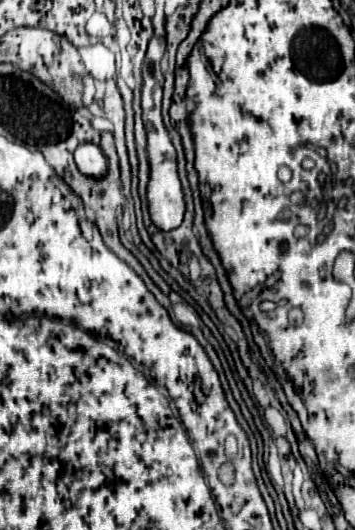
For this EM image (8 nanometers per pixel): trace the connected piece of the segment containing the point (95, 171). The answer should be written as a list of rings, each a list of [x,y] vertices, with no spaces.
[[[82,143],[76,153],[74,153],[74,161],[78,165],[78,169],[82,171],[82,175],[92,177],[92,179],[104,179],[108,173],[108,159],[102,151],[102,147],[98,147],[96,143]]]

